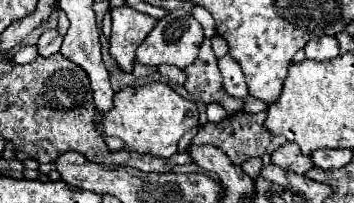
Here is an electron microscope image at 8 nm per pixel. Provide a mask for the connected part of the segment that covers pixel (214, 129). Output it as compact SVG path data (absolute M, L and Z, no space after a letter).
M240 111L236 115L230 115L230 117L222 119L222 121L218 121L218 123L206 123L206 125L202 125L198 129L196 137L192 139L192 145L212 145L212 147L218 147L218 149L222 149L228 155L228 159L234 165L242 165L244 161L248 161L252 157L270 155L272 151L282 147L286 143L286 139L266 131L264 129L264 119L266 119L266 113L246 113L246 111Z

